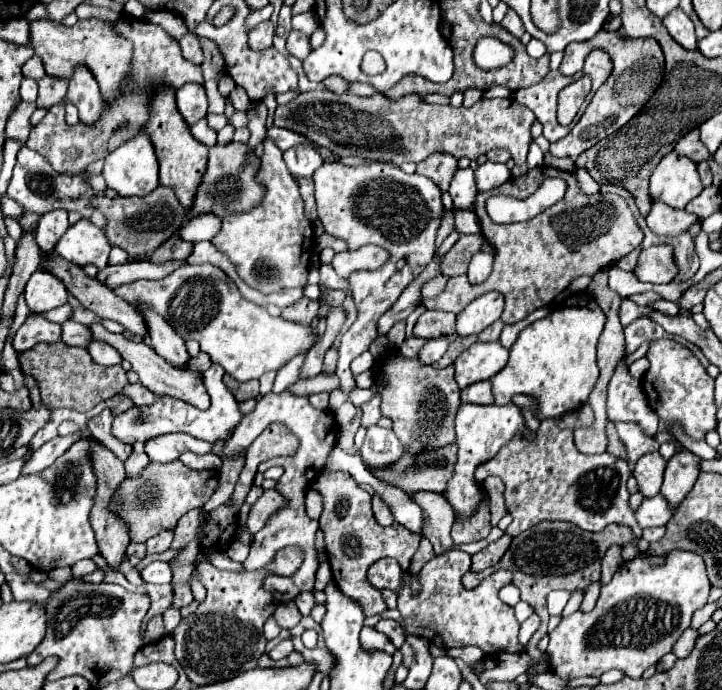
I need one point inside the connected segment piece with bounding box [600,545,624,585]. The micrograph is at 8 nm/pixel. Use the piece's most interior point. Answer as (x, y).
(612, 560)

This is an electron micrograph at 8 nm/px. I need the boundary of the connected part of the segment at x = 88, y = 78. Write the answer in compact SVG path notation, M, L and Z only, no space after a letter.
M78 65L68 81L68 93L64 101L74 103L80 113L80 121L96 123L102 111L102 93L98 89L96 79L92 77L86 65Z

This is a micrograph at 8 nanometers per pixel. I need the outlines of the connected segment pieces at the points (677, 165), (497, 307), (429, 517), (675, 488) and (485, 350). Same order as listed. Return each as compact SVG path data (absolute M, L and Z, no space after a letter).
M676 151L668 153L650 175L650 197L674 209L684 209L702 189L696 165Z
M488 291L476 297L468 307L456 315L456 333L460 337L478 335L482 329L500 319L504 311L504 295L498 291Z
M412 491L408 493L424 511L424 529L422 535L430 539L434 545L434 553L444 553L452 547L450 529L454 523L452 507L448 507L448 501L442 499L442 495L432 491Z
M690 451L676 453L672 461L668 461L660 493L666 497L670 507L676 507L690 493L698 479L698 473L698 457Z
M474 343L466 351L458 355L454 361L456 369L456 383L460 389L490 379L494 373L498 373L508 361L508 349L504 349L500 343Z

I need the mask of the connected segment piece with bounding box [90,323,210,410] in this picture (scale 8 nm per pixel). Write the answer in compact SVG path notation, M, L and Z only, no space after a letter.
M101 323L91 325L90 329L95 338L116 347L120 351L120 355L124 355L124 359L132 363L132 371L136 371L140 375L140 383L144 387L148 387L154 395L172 395L176 399L184 399L186 403L192 403L194 407L198 407L200 410L207 410L210 407L210 395L206 393L202 379L196 379L196 375L188 375L188 371L176 371L176 367L166 363L146 343L134 343L134 341L130 341L122 334L108 331Z

